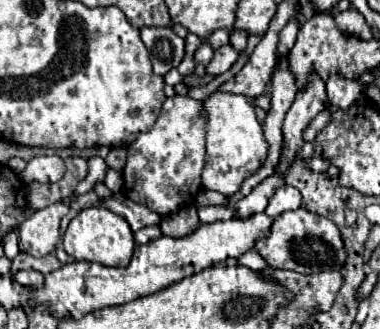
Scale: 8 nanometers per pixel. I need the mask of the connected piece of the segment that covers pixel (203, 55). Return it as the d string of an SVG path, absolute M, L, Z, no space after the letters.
M203 41L201 47L195 51L195 75L199 77L205 75L205 67L211 61L211 57L213 57L213 49L209 47L207 41Z

